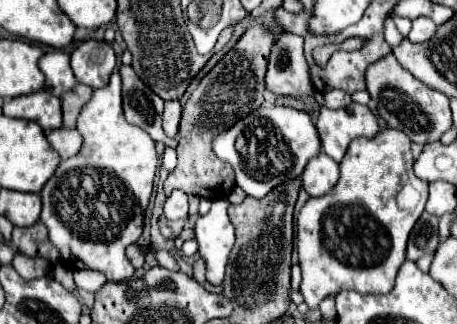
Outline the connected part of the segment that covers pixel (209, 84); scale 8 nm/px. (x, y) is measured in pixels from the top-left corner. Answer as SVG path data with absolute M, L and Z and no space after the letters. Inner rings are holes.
M252 27L248 29L242 39L224 55L220 63L198 83L186 107L182 111L180 121L180 137L178 137L178 165L164 181L164 193L170 195L174 189L180 189L188 195L198 195L206 199L222 199L228 197L230 189L234 187L234 169L216 157L212 151L212 137L216 131L222 131L254 109L258 109L264 101L264 75L268 67L268 57L272 49L272 29ZM222 187L222 189L214 189Z

